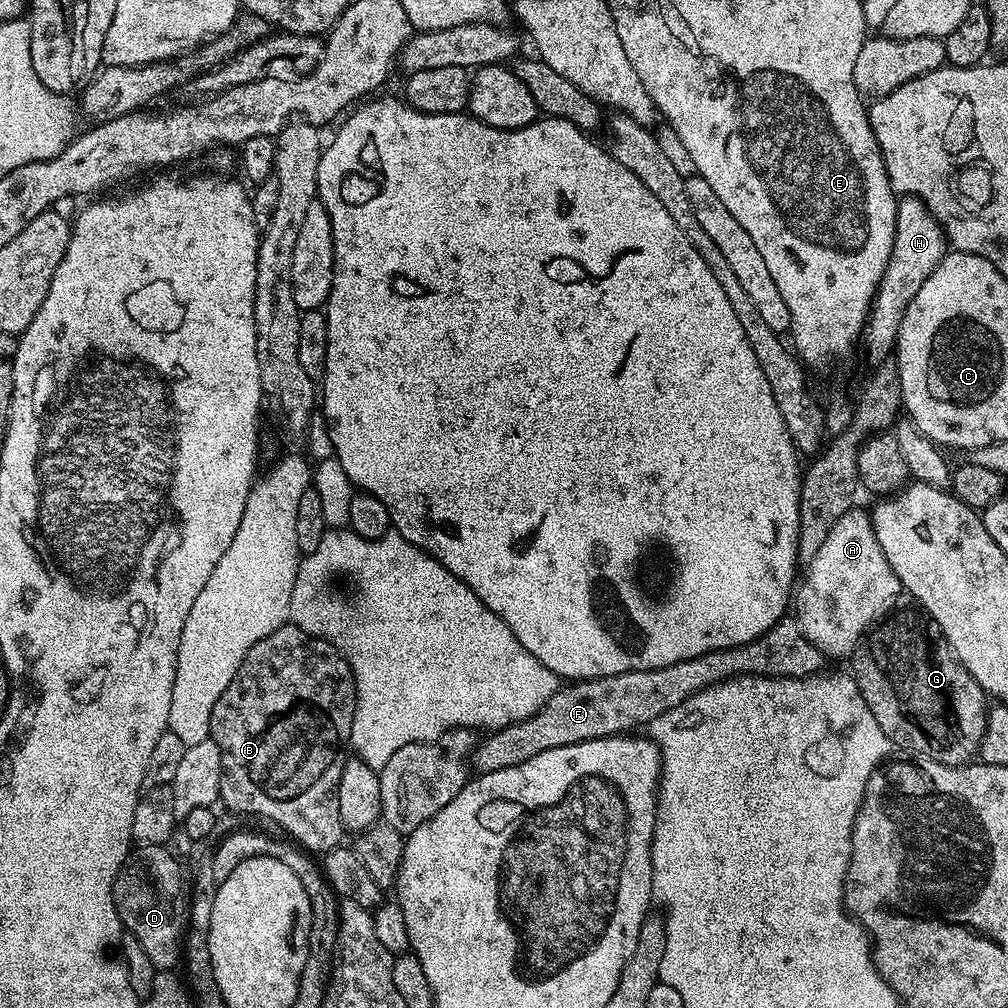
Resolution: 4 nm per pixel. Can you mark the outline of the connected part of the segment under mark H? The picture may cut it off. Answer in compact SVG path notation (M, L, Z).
M901 195L896 201L896 229L894 246L890 250L890 262L882 274L882 282L872 299L872 310L862 333L863 347L868 347L868 356L873 362L887 361L893 355L902 318L908 304L918 294L922 282L934 274L934 266L948 255L950 245L944 228L930 214L930 210L917 196Z

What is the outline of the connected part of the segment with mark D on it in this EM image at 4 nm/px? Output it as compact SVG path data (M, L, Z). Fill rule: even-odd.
M163 844L133 847L112 887L112 901L116 903L121 925L127 935L138 938L158 970L172 970L181 963L186 937L186 884L184 888L180 864L168 850Z

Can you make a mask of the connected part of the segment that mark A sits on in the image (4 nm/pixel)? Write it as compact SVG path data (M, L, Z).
M854 506L836 521L818 548L818 553L806 566L805 572L806 578L804 582L801 581L794 598L796 619L803 636L825 657L831 659L845 659L852 655L868 628L895 607L895 600L902 592L899 578L878 546L871 515L865 509L860 509L860 506Z

